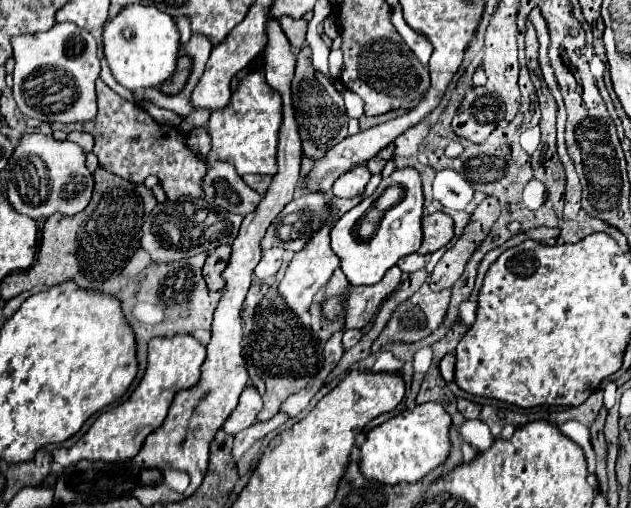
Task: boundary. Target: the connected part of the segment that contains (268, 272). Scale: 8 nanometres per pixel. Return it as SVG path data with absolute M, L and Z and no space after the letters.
M270 248L270 250L262 250L262 260L258 262L254 274L264 280L264 278L270 278L270 276L276 276L276 272L280 270L284 262L284 250L280 248Z

